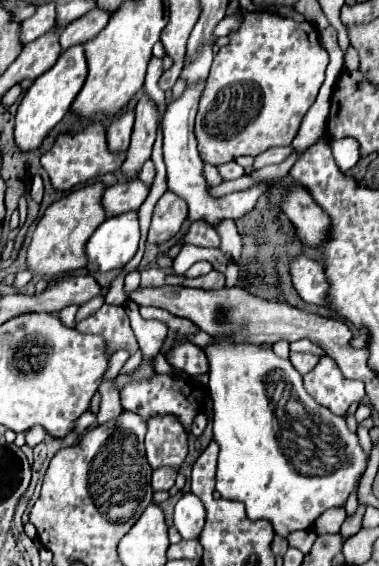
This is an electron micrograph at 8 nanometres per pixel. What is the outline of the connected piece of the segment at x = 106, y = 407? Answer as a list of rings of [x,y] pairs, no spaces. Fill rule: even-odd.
[[[114,379],[102,382],[98,391],[102,394],[102,404],[100,404],[100,412],[98,412],[96,422],[102,424],[102,422],[116,418],[122,412],[122,408],[120,408],[120,394],[114,388]]]

